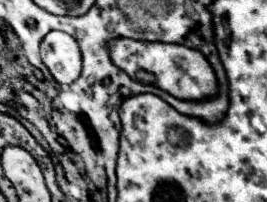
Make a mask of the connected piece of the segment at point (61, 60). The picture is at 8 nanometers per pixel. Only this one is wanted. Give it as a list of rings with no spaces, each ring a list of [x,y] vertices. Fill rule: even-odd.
[[[48,32],[40,44],[42,62],[62,86],[72,84],[82,70],[78,42],[66,32]]]

